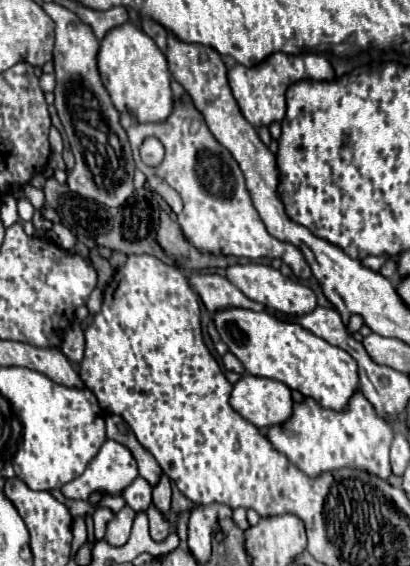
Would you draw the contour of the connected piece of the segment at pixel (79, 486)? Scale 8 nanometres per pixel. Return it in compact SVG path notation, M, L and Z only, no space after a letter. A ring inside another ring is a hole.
M107 440L107 442L101 446L99 454L89 462L87 470L85 470L81 476L77 476L73 482L65 484L61 488L61 492L66 498L75 500L87 500L89 494L95 492L95 490L101 490L101 492L105 492L105 494L119 494L127 484L131 484L131 482L137 478L137 474L139 474L139 472L137 472L137 462L135 462L133 454L131 454L125 446L121 446L119 442Z

